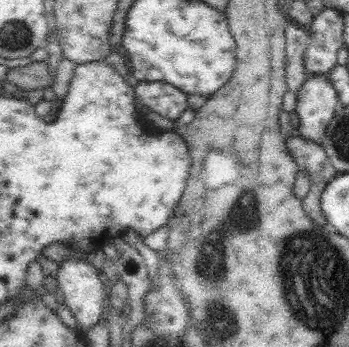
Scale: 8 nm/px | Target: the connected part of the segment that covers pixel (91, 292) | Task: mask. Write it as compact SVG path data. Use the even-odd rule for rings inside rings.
M67 259L58 266L57 284L63 293L65 305L83 331L87 331L103 315L106 293L99 272L87 261L79 259Z

